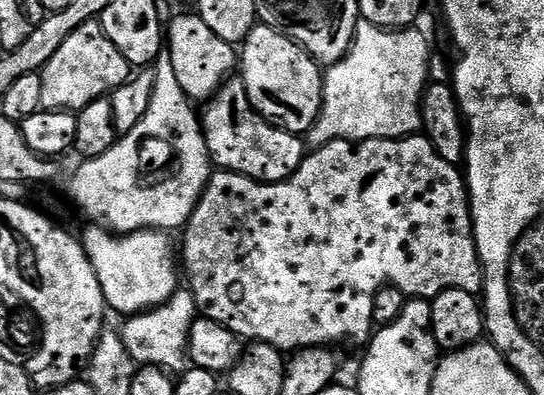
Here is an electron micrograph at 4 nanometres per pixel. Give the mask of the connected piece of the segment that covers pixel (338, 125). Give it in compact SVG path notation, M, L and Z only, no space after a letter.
M361 18L356 22L354 41L350 45L346 57L342 57L342 61L338 61L333 67L329 67L323 72L324 96L320 106L320 116L316 119L314 126L306 132L306 143L309 148L325 147L328 143L334 142L335 139L346 139L349 143L361 143L367 139L407 139L409 135L415 135L421 130L420 102L424 99L424 88L428 86L430 76L428 76L428 39L422 32L416 30L379 27Z

